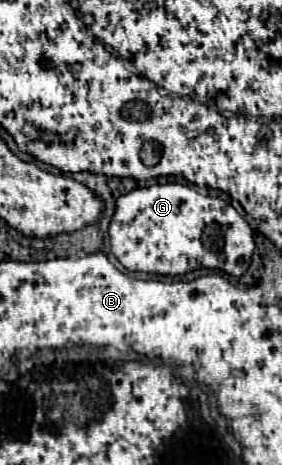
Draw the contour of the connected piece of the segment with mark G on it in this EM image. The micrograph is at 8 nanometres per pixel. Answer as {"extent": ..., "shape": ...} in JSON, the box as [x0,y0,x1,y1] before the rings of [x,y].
{"extent":[109,183,255,277],"shape":[[[167,183],[153,185],[147,189],[133,189],[117,199],[117,209],[109,225],[109,243],[111,253],[127,271],[157,273],[157,275],[185,275],[195,269],[219,269],[227,275],[241,277],[251,263],[255,249],[253,231],[249,223],[233,209],[231,203],[197,193],[189,185]]]}

